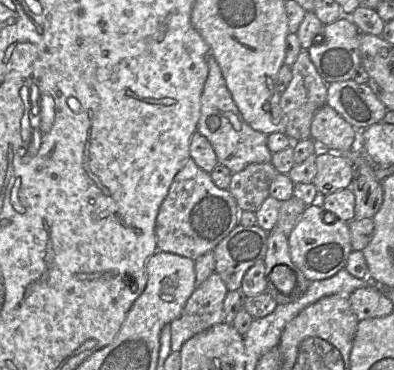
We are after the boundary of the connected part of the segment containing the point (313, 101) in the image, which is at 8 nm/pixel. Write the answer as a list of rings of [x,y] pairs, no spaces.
[[[302,49],[297,60],[291,66],[292,79],[281,93],[280,107],[287,118],[285,134],[293,141],[311,137],[311,123],[316,112],[326,104],[328,85],[316,70],[307,50]]]

